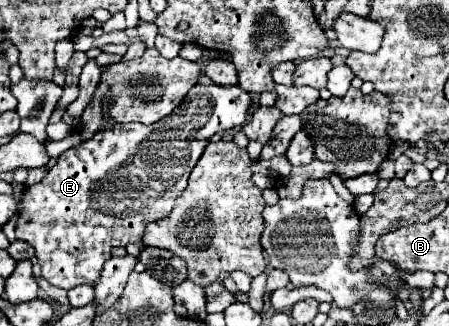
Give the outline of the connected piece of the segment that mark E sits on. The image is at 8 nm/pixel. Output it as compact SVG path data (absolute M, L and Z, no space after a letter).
M194 85L186 99L164 119L154 125L128 123L114 125L100 131L90 143L80 143L64 151L58 163L48 171L44 181L26 187L20 213L16 219L16 239L34 247L36 259L42 267L42 277L62 289L78 285L96 285L102 265L112 257L112 247L136 243L140 245L142 231L150 221L158 221L170 215L174 201L186 189L186 181L204 153L214 133L240 129L248 119L250 95L242 87L218 87L218 85Z

